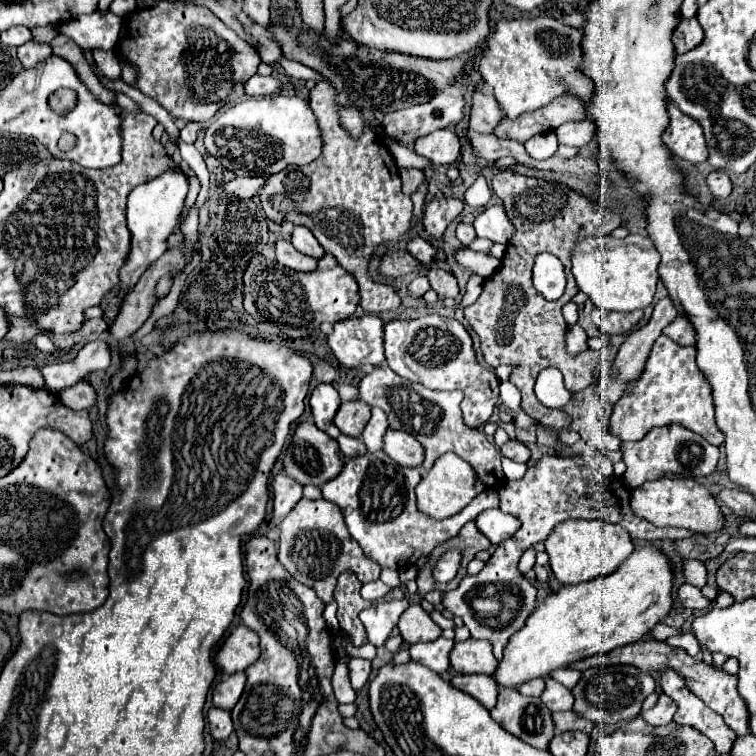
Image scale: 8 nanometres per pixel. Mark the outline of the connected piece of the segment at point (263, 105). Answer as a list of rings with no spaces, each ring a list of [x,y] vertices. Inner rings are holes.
[[[255,97],[215,117],[205,131],[205,149],[239,177],[267,177],[289,165],[307,165],[319,157],[321,135],[311,107],[301,97]]]

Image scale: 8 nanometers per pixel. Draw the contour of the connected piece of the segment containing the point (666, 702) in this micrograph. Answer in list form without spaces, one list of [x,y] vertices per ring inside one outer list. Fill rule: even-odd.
[[[665,693],[659,695],[659,703],[649,709],[649,711],[643,711],[641,717],[647,719],[649,725],[667,725],[673,721],[673,715],[675,715],[677,707],[675,707],[675,701],[671,701],[671,697],[667,697]]]

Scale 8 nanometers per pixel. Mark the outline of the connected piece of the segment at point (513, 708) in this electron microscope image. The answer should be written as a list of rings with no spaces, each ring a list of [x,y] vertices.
[[[515,689],[499,691],[491,717],[505,731],[537,749],[547,749],[555,737],[555,725],[547,705],[539,697],[525,697]]]

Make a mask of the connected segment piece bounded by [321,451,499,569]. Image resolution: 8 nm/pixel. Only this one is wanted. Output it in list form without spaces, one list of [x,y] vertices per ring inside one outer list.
[[[375,451],[347,459],[343,471],[335,479],[323,483],[321,493],[323,499],[341,509],[351,537],[361,545],[363,553],[371,561],[375,561],[381,569],[401,569],[415,565],[419,557],[429,555],[439,543],[455,537],[459,529],[481,511],[499,507],[499,493],[495,489],[485,489],[479,497],[475,497],[475,501],[471,501],[471,505],[467,505],[467,509],[463,509],[463,513],[457,513],[447,521],[437,521],[415,507],[415,485],[419,479],[419,469],[401,467],[383,451]]]

